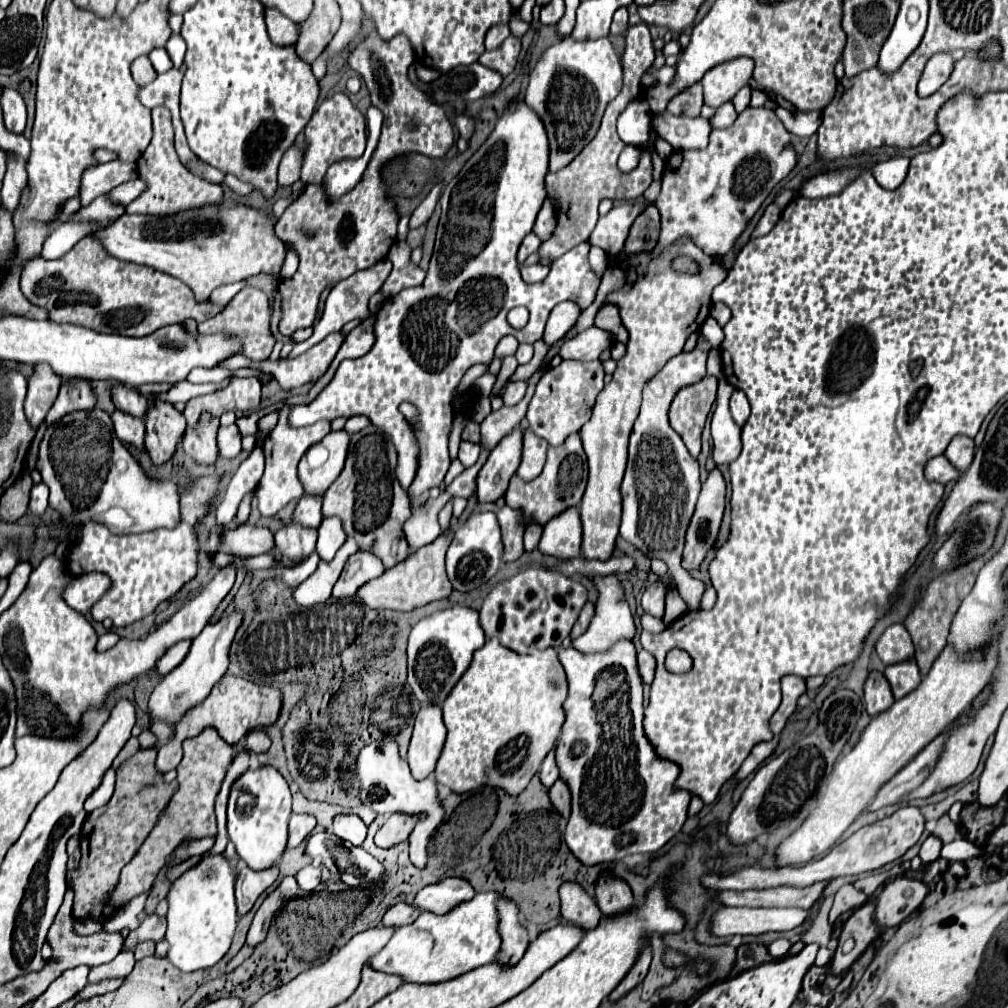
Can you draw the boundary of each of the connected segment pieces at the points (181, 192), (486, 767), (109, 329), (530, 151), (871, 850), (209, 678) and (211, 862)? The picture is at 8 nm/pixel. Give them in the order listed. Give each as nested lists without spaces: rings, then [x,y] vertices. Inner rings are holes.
[[[165,107],[151,109],[153,117],[153,139],[145,153],[139,159],[139,177],[147,181],[147,191],[137,197],[133,203],[129,203],[125,209],[127,213],[143,213],[143,215],[173,215],[185,209],[201,207],[207,203],[221,203],[223,201],[223,189],[221,185],[209,183],[191,171],[187,171],[173,147],[173,125],[171,125],[171,113]]]
[[[487,641],[475,651],[469,669],[443,703],[447,741],[435,769],[437,783],[451,787],[453,793],[469,793],[489,785],[493,789],[503,789],[507,795],[519,795],[539,771],[545,755],[555,747],[555,739],[565,721],[565,713],[561,709],[565,697],[567,679],[555,649],[549,647],[521,657],[499,645],[499,641]]]
[[[99,237],[81,239],[65,257],[45,261],[41,257],[27,261],[21,273],[23,295],[49,311],[49,321],[75,323],[99,333],[119,333],[127,337],[145,337],[163,325],[185,323],[187,319],[205,321],[221,313],[225,305],[195,301],[193,291],[179,279],[145,265],[115,259],[103,249]]]
[[[517,97],[517,99],[511,101],[511,105],[505,107],[505,111],[501,113],[501,123],[493,127],[493,131],[491,131],[491,135],[487,137],[487,141],[471,155],[471,159],[463,165],[463,169],[459,171],[459,175],[457,175],[451,183],[447,183],[447,185],[443,187],[443,193],[441,193],[441,199],[439,199],[439,203],[443,205],[443,211],[441,211],[441,219],[439,219],[435,251],[433,251],[433,257],[431,257],[431,263],[429,263],[429,271],[427,271],[425,281],[423,281],[419,287],[403,289],[401,293],[397,293],[395,297],[391,297],[391,299],[385,303],[385,307],[379,311],[377,323],[375,323],[375,337],[377,337],[377,341],[375,341],[373,349],[371,349],[365,357],[341,361],[339,367],[337,367],[337,371],[335,371],[335,377],[333,377],[333,379],[329,381],[329,385],[319,393],[319,397],[315,397],[315,399],[313,399],[311,403],[307,403],[307,405],[292,405],[290,407],[289,423],[291,423],[292,427],[297,428],[311,425],[311,423],[315,423],[315,421],[319,421],[319,419],[329,419],[329,421],[333,421],[333,419],[337,419],[337,417],[365,415],[373,425],[381,427],[387,435],[391,435],[393,445],[395,445],[397,455],[399,455],[397,479],[399,479],[399,483],[401,483],[401,487],[403,487],[405,491],[409,489],[409,493],[421,495],[421,493],[425,493],[429,487],[441,485],[441,481],[443,481],[443,477],[445,477],[445,473],[447,473],[447,469],[449,469],[449,463],[451,463],[448,451],[448,437],[452,428],[453,418],[455,417],[455,413],[469,413],[469,405],[463,405],[465,399],[469,401],[469,393],[465,393],[463,397],[457,393],[457,387],[459,387],[461,377],[465,375],[465,371],[467,371],[469,367],[477,365],[477,363],[491,365],[493,355],[495,355],[495,347],[497,347],[497,343],[501,341],[501,337],[505,337],[505,335],[517,337],[519,343],[535,343],[535,341],[539,341],[539,339],[543,337],[543,329],[545,329],[545,323],[547,323],[547,317],[549,317],[551,309],[553,309],[557,303],[561,303],[561,301],[569,301],[569,291],[571,291],[571,297],[573,297],[573,301],[579,305],[581,311],[585,311],[585,309],[593,303],[593,299],[595,299],[595,295],[597,295],[597,289],[599,289],[599,283],[601,283],[601,275],[597,275],[597,273],[591,269],[589,261],[587,261],[587,253],[589,253],[589,245],[587,245],[587,243],[581,243],[581,245],[573,247],[569,253],[565,253],[563,257],[559,257],[559,259],[551,265],[551,275],[549,275],[543,283],[525,283],[525,281],[521,279],[521,275],[519,275],[519,265],[517,265],[515,255],[517,255],[517,249],[519,249],[519,245],[521,245],[521,239],[531,231],[531,227],[533,227],[533,223],[535,223],[535,217],[537,217],[541,205],[543,205],[545,197],[547,197],[547,191],[545,191],[545,175],[547,175],[547,169],[549,169],[549,139],[547,139],[545,127],[541,125],[541,119],[533,113],[533,109],[529,109],[529,107]],[[477,211],[489,211],[489,213],[491,213],[491,227],[489,227],[489,229],[485,229],[485,225],[481,225],[481,229],[479,229]],[[517,305],[525,305],[525,307],[529,309],[529,313],[531,313],[531,315],[529,315],[529,323],[527,323],[523,329],[519,329],[519,331],[513,329],[513,327],[507,323],[507,319],[505,319],[507,313],[509,313],[509,309],[513,309],[513,307],[517,307]],[[403,401],[417,403],[415,407],[417,407],[419,413],[421,413],[421,427],[413,427],[413,429],[415,429],[415,435],[417,435],[417,441],[419,441],[419,449],[421,449],[419,469],[417,469],[417,443],[413,441],[413,433],[409,433],[409,423],[407,423],[407,419],[399,413],[399,405],[401,405]]]
[[[913,805],[897,809],[891,817],[885,817],[873,825],[867,825],[859,829],[855,835],[851,835],[847,841],[835,845],[825,857],[811,861],[801,867],[783,867],[783,869],[759,869],[759,867],[743,867],[741,871],[729,873],[729,875],[703,875],[701,885],[705,889],[713,891],[745,891],[745,889],[771,889],[771,887],[807,887],[815,881],[825,881],[841,875],[857,875],[863,871],[873,871],[879,869],[899,857],[905,855],[907,849],[911,849],[925,827],[925,817],[921,811]]]
[[[239,611],[221,617],[217,623],[209,623],[195,637],[191,651],[187,653],[183,663],[177,669],[173,669],[169,675],[165,675],[161,683],[155,687],[149,699],[149,709],[151,709],[151,731],[157,735],[159,743],[167,743],[173,737],[173,723],[179,721],[191,707],[201,703],[209,695],[213,685],[227,673],[229,647],[241,623],[243,623],[243,613]]]
[[[223,855],[207,857],[199,861],[195,867],[187,869],[183,877],[179,877],[167,893],[169,925],[165,939],[171,947],[169,961],[183,973],[209,969],[217,965],[217,961],[221,961],[223,955],[229,951],[237,927],[233,869],[233,861],[227,861]]]

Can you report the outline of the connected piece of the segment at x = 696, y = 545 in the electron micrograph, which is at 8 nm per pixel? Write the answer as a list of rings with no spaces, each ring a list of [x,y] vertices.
[[[713,469],[701,487],[695,513],[687,529],[682,567],[693,569],[701,565],[705,551],[709,551],[717,539],[723,509],[725,509],[725,481],[721,471]]]

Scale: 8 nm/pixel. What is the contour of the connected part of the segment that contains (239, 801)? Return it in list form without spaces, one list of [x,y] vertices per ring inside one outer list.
[[[261,767],[241,775],[229,797],[227,835],[237,855],[249,869],[263,871],[279,863],[287,847],[287,821],[291,815],[291,791],[285,779],[273,767]]]

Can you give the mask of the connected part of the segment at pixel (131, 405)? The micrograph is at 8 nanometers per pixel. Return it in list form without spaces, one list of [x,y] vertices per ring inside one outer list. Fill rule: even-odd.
[[[123,383],[111,387],[111,401],[115,403],[117,409],[121,409],[133,417],[145,417],[147,407],[149,407],[147,397],[143,397],[141,393],[137,393],[137,389],[127,387]]]

